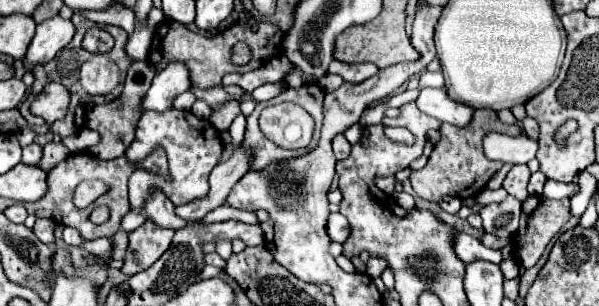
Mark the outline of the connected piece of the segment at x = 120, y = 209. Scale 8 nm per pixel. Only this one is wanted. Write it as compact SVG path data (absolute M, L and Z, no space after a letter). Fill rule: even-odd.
M156 150L152 152L150 156L146 156L140 164L130 164L124 156L120 158L114 158L114 160L100 160L92 154L70 154L64 162L60 162L56 168L52 168L48 172L48 192L46 196L40 200L40 202L25 202L23 203L29 214L38 216L38 218L52 218L52 220L58 220L62 226L72 226L72 228L78 228L82 238L86 240L94 240L94 238L100 238L100 236L114 236L118 230L120 230L120 220L126 212L130 212L130 204L128 204L128 178L134 170L146 170L150 174L158 174L166 180L170 180L170 172L168 172L168 164L166 164L166 154L162 150ZM84 180L102 180L106 186L108 186L108 192L102 194L100 198L94 200L94 204L90 204L88 208L76 208L74 204L74 190L80 182ZM98 206L108 206L110 208L110 218L102 224L102 226L94 226L90 222L90 212Z

